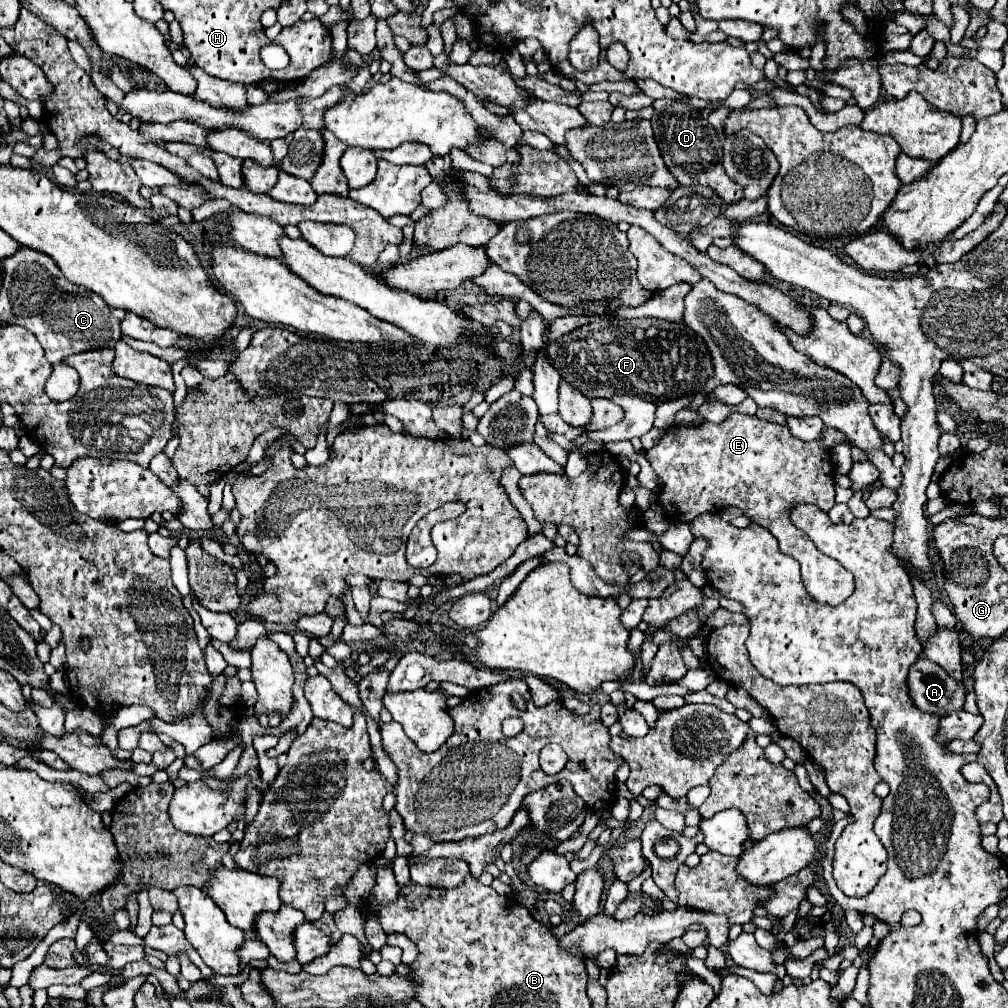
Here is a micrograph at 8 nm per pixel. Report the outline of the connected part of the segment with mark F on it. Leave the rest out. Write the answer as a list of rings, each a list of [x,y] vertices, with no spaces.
[[[601,319],[591,321],[587,325],[581,325],[569,333],[565,333],[561,339],[555,339],[553,343],[545,343],[537,355],[543,355],[549,359],[549,363],[559,371],[561,379],[565,379],[573,389],[581,391],[589,399],[613,399],[613,395],[635,395],[641,399],[647,399],[655,405],[661,405],[669,399],[679,399],[685,393],[691,395],[701,385],[713,377],[713,359],[711,353],[695,331],[691,331],[683,323],[673,323],[665,319]]]

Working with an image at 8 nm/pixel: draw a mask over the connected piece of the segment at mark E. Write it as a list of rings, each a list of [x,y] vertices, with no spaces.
[[[733,411],[723,423],[703,423],[703,425],[673,425],[665,431],[661,441],[647,451],[647,461],[653,471],[661,479],[663,487],[659,489],[659,505],[667,513],[671,521],[691,523],[695,517],[703,513],[717,513],[723,507],[739,507],[745,515],[749,515],[755,523],[769,529],[779,539],[779,549],[785,555],[795,557],[801,563],[801,577],[807,593],[825,605],[843,603],[853,591],[853,575],[839,565],[829,555],[821,553],[807,533],[799,531],[791,525],[789,513],[797,505],[815,505],[821,511],[829,511],[835,505],[835,481],[833,481],[833,465],[831,465],[831,447],[837,441],[847,439],[841,431],[825,429],[823,441],[805,443],[791,435],[785,425],[763,421],[755,415],[741,415]]]

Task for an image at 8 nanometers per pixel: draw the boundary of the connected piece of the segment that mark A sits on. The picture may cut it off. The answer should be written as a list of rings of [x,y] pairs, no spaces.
[[[921,657],[911,665],[907,687],[909,697],[923,713],[947,717],[963,709],[961,697],[965,701],[965,691],[959,691],[959,685],[927,657]]]

